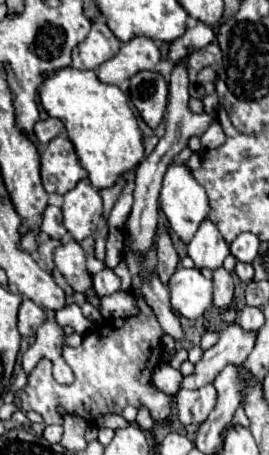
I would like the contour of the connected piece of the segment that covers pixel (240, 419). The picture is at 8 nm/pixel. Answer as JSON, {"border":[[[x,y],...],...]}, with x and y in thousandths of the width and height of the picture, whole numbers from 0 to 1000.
{"border":[[[896,886],[896,890],[881,895],[881,903],[874,903],[874,912],[866,912],[866,921],[859,921],[859,930],[829,943],[822,965],[836,965],[836,960],[844,960],[844,947],[866,943],[866,938],[881,938],[881,934],[896,934],[896,938],[926,938],[926,916],[911,912],[911,886]]]}

